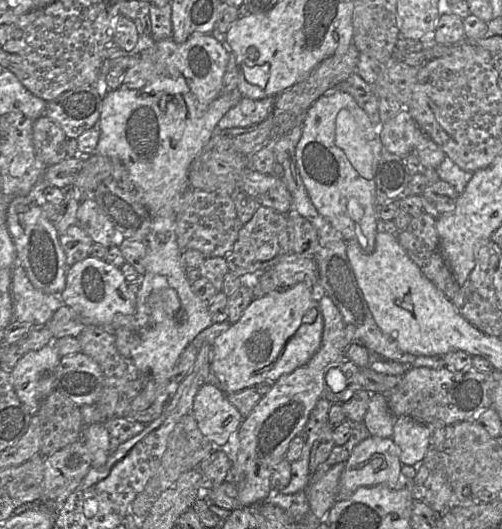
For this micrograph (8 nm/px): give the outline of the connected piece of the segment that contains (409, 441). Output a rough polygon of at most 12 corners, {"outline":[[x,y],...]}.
{"outline":[[408,416],[395,417],[392,440],[400,462],[422,462],[430,429]]}

